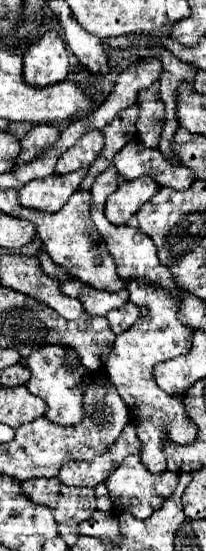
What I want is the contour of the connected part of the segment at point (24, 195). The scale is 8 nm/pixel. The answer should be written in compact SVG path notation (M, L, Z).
M78 169L66 175L52 175L44 179L34 179L18 191L20 205L26 209L40 209L54 213L66 205L68 197L80 187L88 169Z

